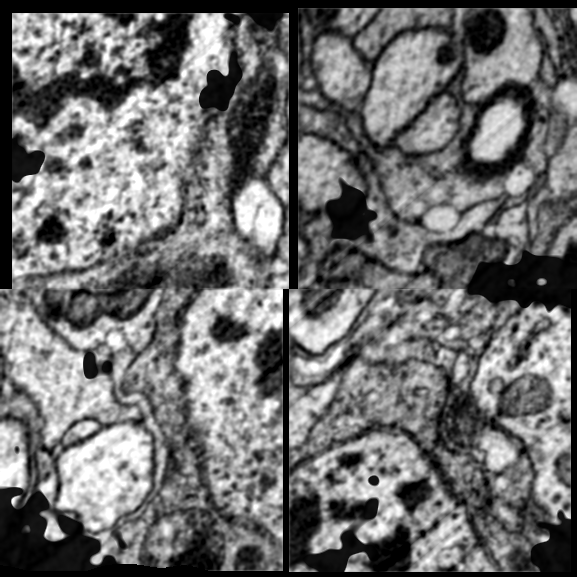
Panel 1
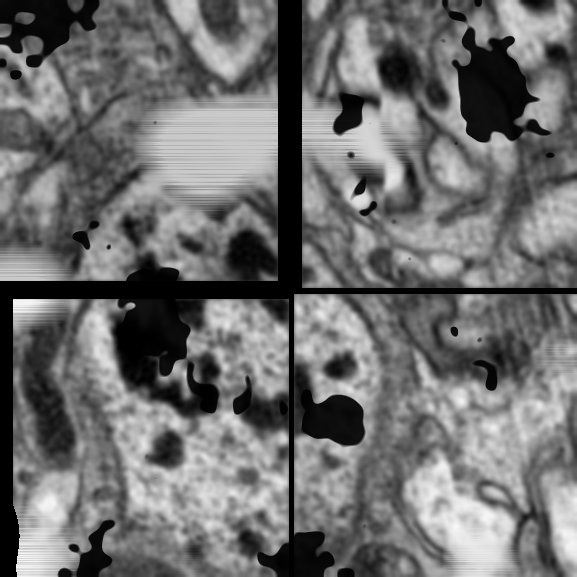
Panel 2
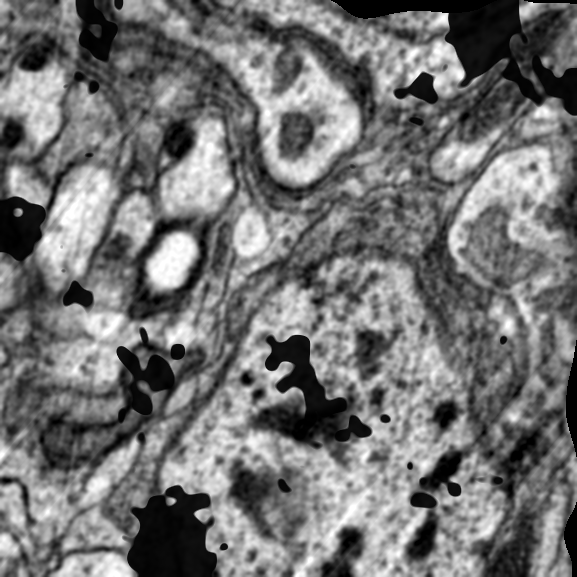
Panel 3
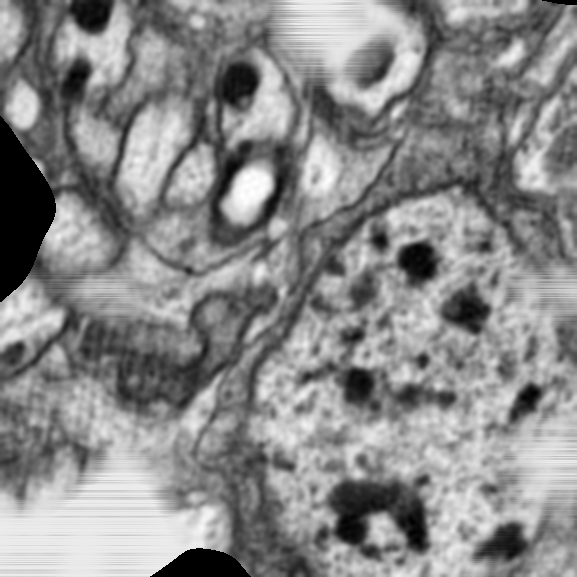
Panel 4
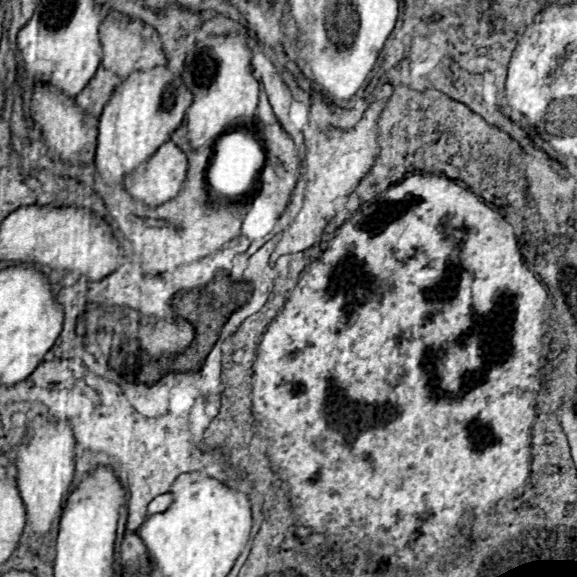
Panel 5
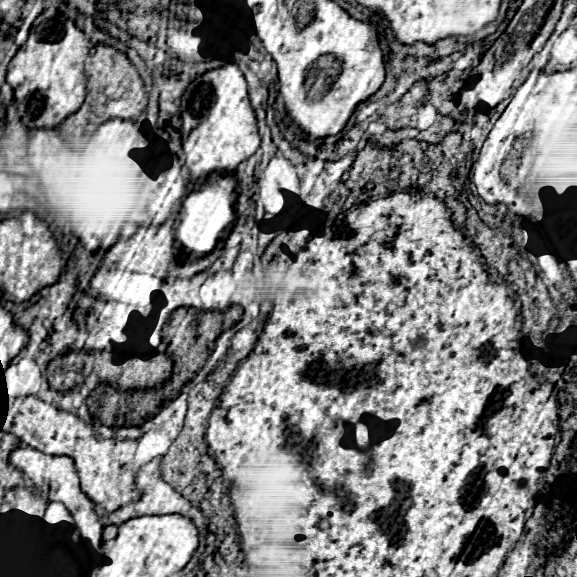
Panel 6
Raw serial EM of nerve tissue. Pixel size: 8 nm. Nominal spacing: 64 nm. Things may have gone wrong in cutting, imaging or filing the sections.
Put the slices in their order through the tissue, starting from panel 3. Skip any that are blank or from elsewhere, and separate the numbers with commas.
3, 6, 4, 1, 2, 5

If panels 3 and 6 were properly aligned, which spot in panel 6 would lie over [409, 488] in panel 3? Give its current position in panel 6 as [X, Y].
[457, 431]

